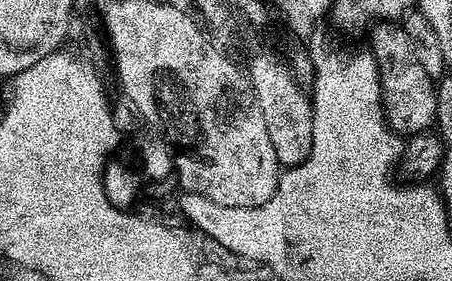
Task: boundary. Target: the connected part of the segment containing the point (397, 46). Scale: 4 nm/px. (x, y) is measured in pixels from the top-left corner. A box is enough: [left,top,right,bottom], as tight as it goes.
[370,20,436,136]

